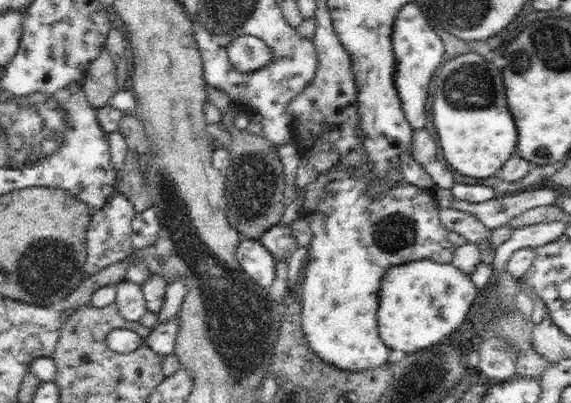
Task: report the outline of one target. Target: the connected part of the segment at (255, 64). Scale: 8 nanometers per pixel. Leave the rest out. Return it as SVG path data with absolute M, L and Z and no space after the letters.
M242 35L230 42L227 54L230 64L242 73L264 68L274 57L270 46L252 35Z

